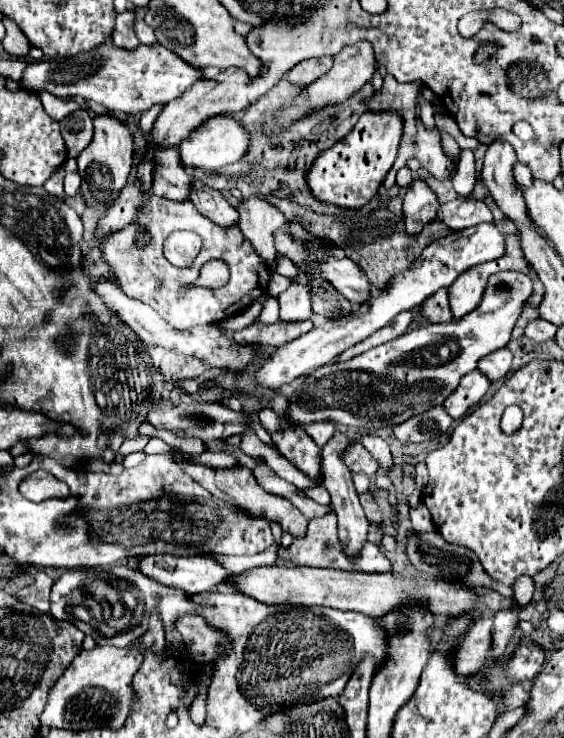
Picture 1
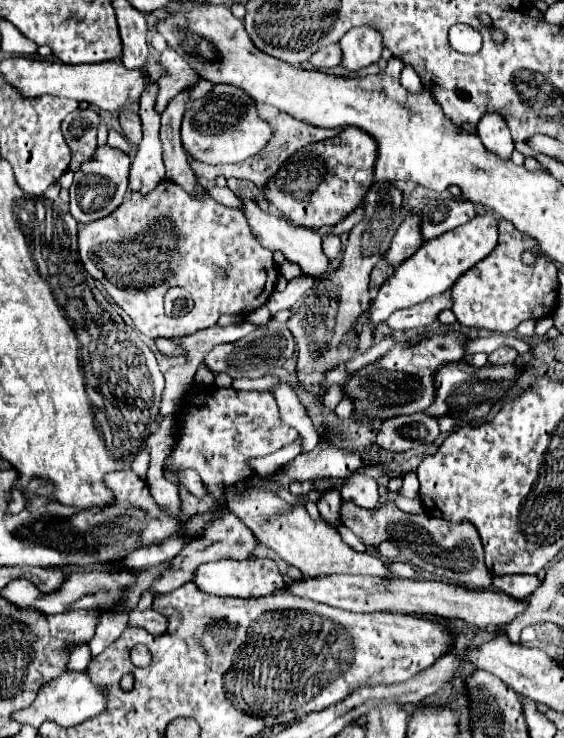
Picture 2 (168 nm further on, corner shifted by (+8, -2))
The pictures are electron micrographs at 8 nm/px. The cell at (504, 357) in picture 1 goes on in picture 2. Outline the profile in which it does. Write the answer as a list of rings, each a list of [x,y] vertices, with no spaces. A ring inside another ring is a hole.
[[[500,346],[488,356],[488,364],[512,364],[518,358],[518,352],[512,346]]]

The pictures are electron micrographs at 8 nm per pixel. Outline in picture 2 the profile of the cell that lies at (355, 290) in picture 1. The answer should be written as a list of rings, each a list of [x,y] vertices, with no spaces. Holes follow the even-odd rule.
[[[242,200],[242,208],[244,208],[244,214],[246,214],[246,220],[248,220],[248,226],[250,226],[252,234],[256,236],[256,240],[258,240],[264,248],[284,252],[284,256],[286,256],[290,262],[298,264],[298,266],[302,268],[302,272],[308,274],[308,276],[312,276],[312,278],[324,278],[324,276],[326,276],[328,258],[326,258],[324,252],[322,252],[322,240],[324,240],[324,236],[328,234],[326,228],[322,228],[322,230],[308,230],[308,228],[292,226],[292,224],[288,224],[288,220],[264,212],[254,200]]]

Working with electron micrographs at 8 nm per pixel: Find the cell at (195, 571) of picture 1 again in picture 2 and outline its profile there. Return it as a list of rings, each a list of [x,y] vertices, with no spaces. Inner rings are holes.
[[[246,558],[246,560],[216,560],[200,564],[194,578],[200,590],[216,596],[236,596],[236,598],[260,598],[286,588],[284,576],[276,562],[270,558]]]

